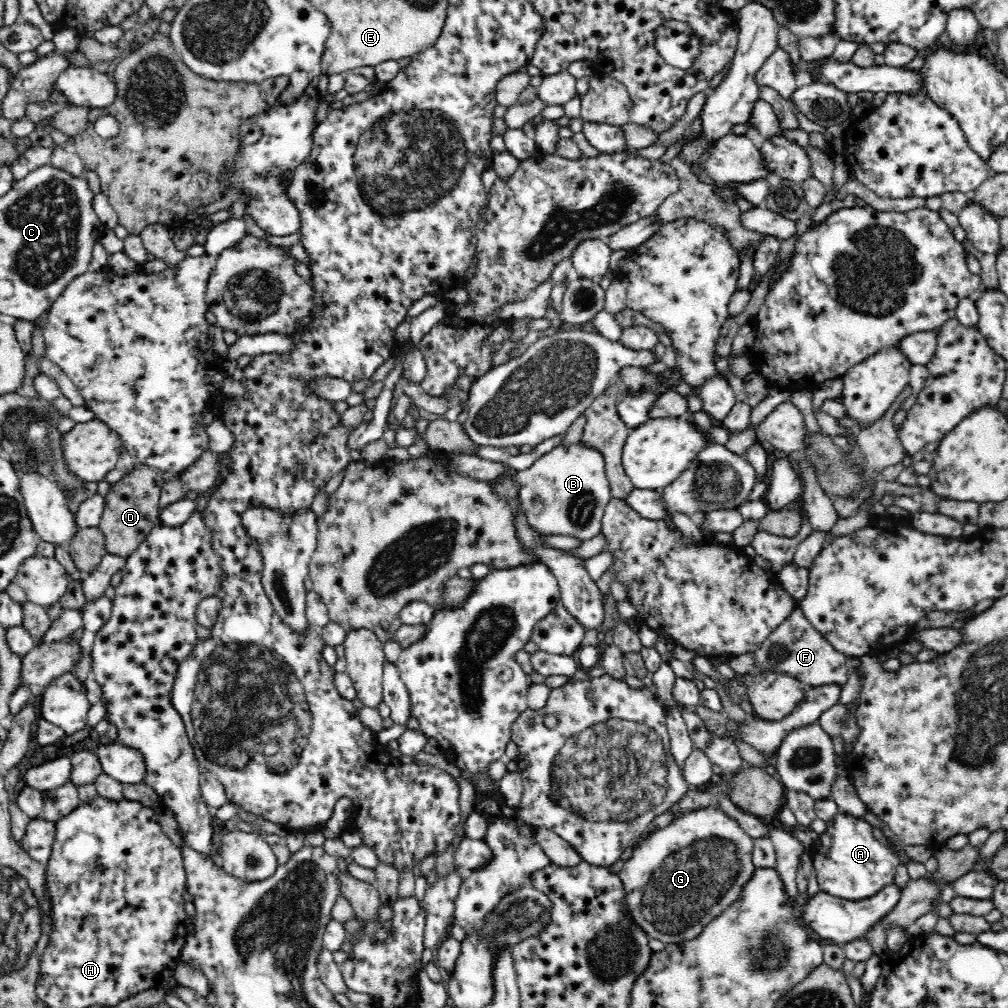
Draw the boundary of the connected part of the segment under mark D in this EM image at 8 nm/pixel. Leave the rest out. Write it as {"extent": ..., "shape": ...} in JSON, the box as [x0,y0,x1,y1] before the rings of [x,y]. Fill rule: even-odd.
{"extent":[98,463,168,559],"shape":[[[138,463],[133,471],[112,485],[105,494],[106,506],[98,526],[105,534],[106,552],[123,559],[127,559],[144,537],[159,524],[159,496],[168,480],[168,473],[146,464]]]}

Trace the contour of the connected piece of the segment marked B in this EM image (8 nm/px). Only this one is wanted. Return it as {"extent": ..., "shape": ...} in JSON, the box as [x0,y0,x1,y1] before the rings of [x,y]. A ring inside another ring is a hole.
{"extent":[446,445,612,544],"shape":[[[558,445],[532,463],[526,470],[516,470],[504,463],[478,455],[446,454],[456,473],[478,480],[510,478],[518,484],[518,494],[526,521],[542,536],[564,535],[578,539],[580,544],[600,534],[602,514],[612,499],[610,484],[604,470],[604,457],[596,449],[582,445]]]}

